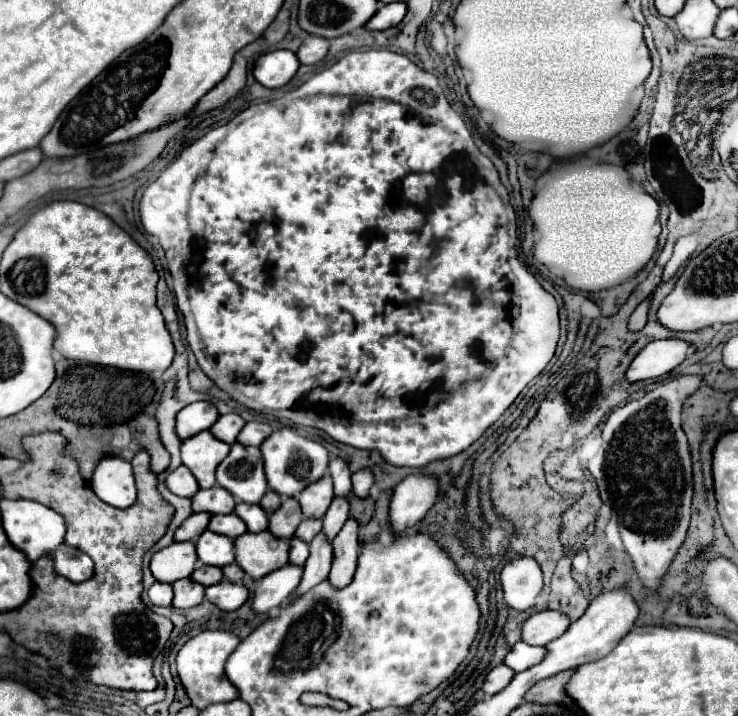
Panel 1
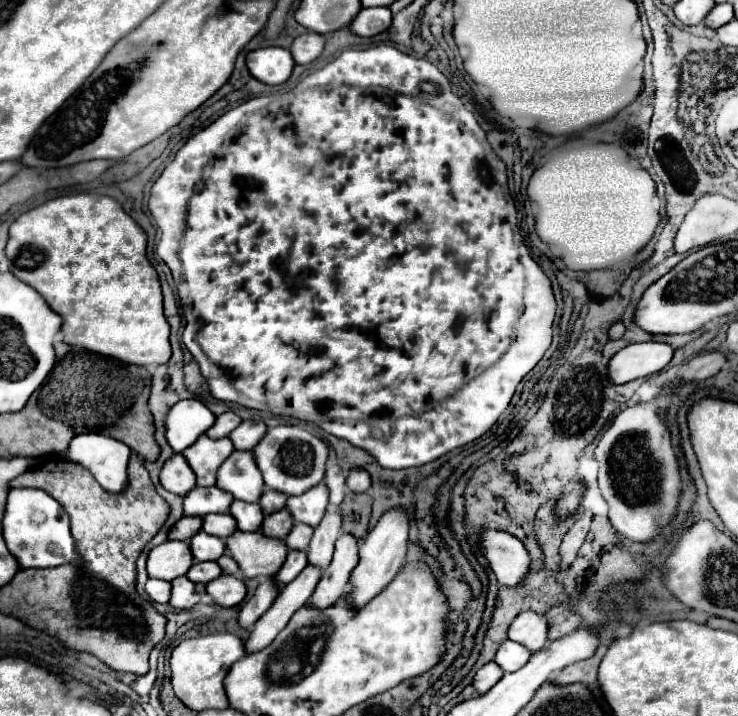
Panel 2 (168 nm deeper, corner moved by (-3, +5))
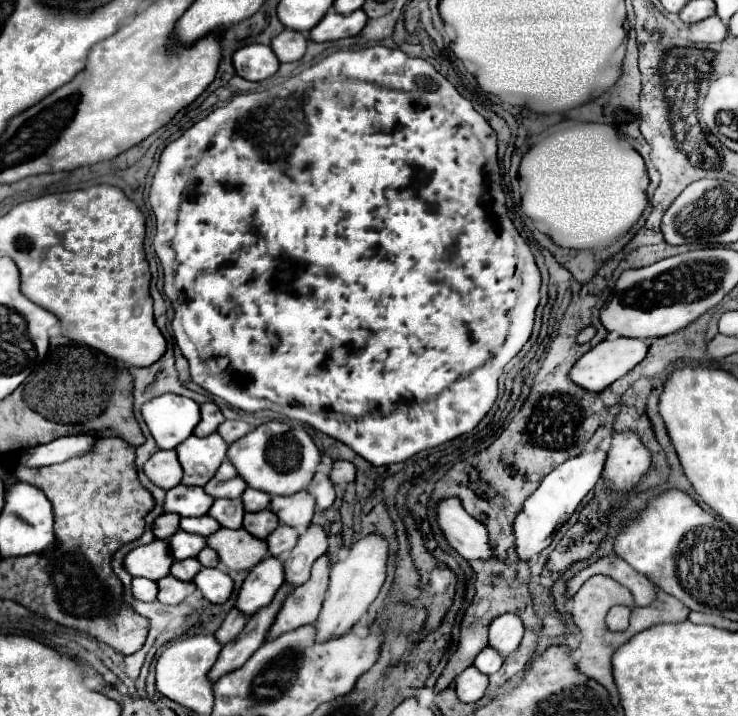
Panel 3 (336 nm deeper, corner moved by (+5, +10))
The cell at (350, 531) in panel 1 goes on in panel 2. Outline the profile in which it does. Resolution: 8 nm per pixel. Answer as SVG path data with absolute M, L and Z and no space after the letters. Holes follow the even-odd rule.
M351 534L339 536L339 540L335 544L333 560L327 566L327 570L323 572L321 580L317 582L317 588L315 588L313 596L309 598L309 606L315 606L315 608L333 606L345 594L347 580L359 562L357 550L359 550L359 544Z

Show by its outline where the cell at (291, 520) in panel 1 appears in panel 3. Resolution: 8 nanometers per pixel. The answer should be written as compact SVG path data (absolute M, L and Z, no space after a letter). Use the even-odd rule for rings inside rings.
M265 509L259 513L245 513L245 519L243 519L243 527L257 539L267 539L277 525L279 525L279 519L271 509Z

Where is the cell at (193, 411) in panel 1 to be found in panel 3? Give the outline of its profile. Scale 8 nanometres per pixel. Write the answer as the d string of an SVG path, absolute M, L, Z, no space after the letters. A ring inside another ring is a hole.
M161 395L143 405L143 419L161 449L175 449L201 421L199 405L181 395Z

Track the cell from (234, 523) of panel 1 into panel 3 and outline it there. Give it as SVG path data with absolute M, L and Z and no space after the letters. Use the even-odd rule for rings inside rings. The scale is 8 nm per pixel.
M203 515L203 517L187 517L187 519L181 519L181 525L179 527L183 531L187 531L187 533L197 533L197 535L209 537L211 533L215 533L219 529L219 523L213 517Z

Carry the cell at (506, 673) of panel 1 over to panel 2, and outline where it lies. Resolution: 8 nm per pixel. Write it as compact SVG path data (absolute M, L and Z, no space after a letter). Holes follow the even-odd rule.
M489 662L481 670L477 670L477 674L473 678L473 688L477 690L477 694L485 694L503 678L503 674L505 672L495 662Z

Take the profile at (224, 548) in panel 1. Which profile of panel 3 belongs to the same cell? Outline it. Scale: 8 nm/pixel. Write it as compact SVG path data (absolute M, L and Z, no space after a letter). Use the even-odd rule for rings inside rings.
M177 531L169 539L171 555L175 557L175 561L197 557L197 553L201 553L201 549L207 547L205 541L207 541L205 537L199 537L199 535L193 535L193 533L185 533L185 531Z

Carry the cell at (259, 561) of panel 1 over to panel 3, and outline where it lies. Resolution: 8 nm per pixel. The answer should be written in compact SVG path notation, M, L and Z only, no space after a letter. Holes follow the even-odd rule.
M221 527L207 539L207 545L221 557L221 565L237 571L251 571L267 555L267 541L251 537L245 529Z

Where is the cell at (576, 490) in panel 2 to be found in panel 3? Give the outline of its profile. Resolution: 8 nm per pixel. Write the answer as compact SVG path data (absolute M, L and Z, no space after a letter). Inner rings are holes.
M591 451L591 453L579 455L579 457L567 459L563 465L553 469L541 481L537 491L525 501L521 513L515 519L515 537L517 537L519 559L533 559L545 547L551 545L553 533L569 521L569 517L575 513L577 505L599 481L603 463L605 463L605 451Z

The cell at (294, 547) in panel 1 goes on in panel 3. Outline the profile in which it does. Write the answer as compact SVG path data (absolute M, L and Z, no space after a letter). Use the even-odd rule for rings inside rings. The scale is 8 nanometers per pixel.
M273 555L263 559L247 575L247 579L239 591L235 607L239 607L247 617L253 615L257 609L269 605L269 601L273 599L275 591L283 585L283 581L285 581L283 579L283 561Z

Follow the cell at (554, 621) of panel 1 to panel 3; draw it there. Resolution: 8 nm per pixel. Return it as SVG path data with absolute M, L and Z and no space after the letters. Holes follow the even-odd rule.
M513 613L499 615L489 627L489 647L497 649L503 655L509 655L519 647L523 633L525 633L523 621L517 615Z

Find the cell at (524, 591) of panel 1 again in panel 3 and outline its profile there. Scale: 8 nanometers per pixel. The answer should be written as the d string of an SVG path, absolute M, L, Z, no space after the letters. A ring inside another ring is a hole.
M445 499L437 505L439 525L449 545L469 561L489 561L495 557L495 545L483 523L471 517L459 499Z

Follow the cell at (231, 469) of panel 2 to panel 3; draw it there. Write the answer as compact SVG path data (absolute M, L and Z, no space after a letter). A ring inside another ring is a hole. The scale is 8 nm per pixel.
M225 459L219 467L219 471L211 477L211 481L203 487L211 497L219 499L219 497L227 497L227 499L239 499L243 495L243 491L247 489L247 483L239 477L239 473L235 471L233 463L229 459Z

